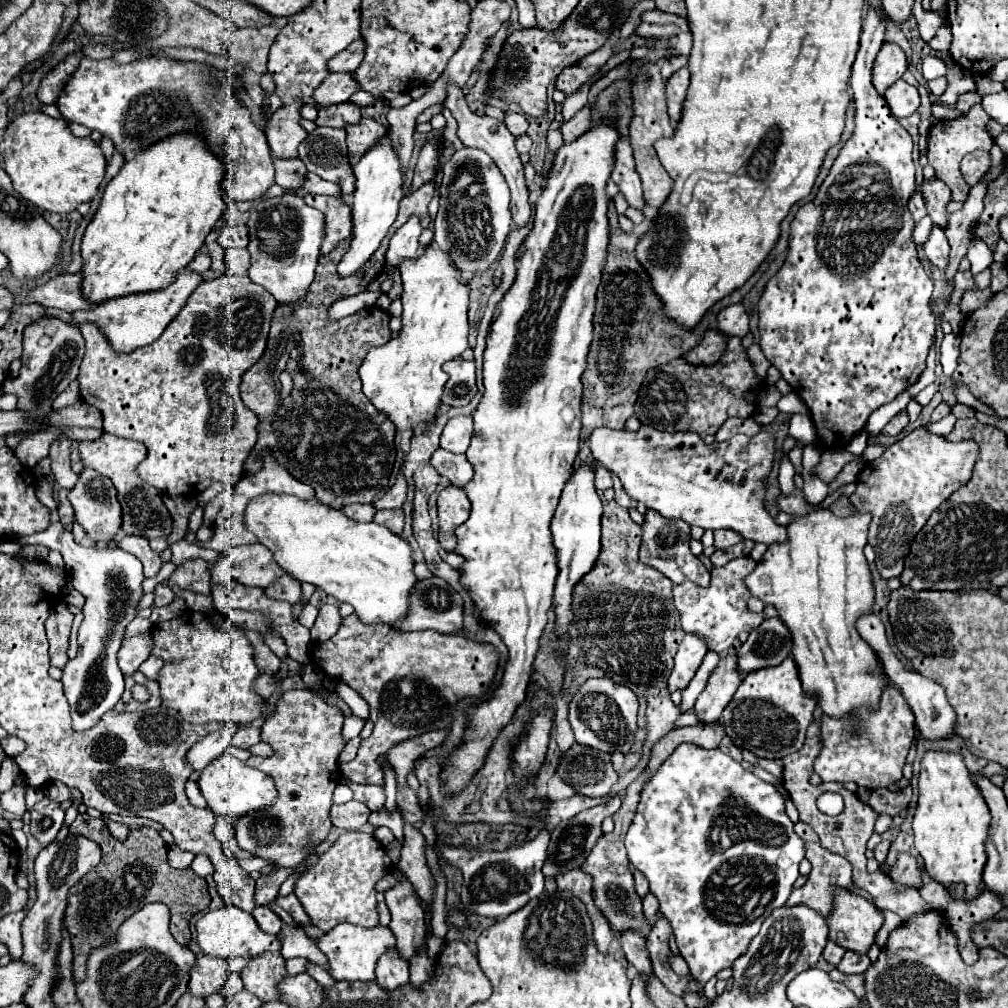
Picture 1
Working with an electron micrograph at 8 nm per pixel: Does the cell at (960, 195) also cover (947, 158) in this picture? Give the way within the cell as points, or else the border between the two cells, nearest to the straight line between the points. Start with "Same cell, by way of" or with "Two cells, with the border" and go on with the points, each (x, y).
Same cell, by way of (951, 176)

